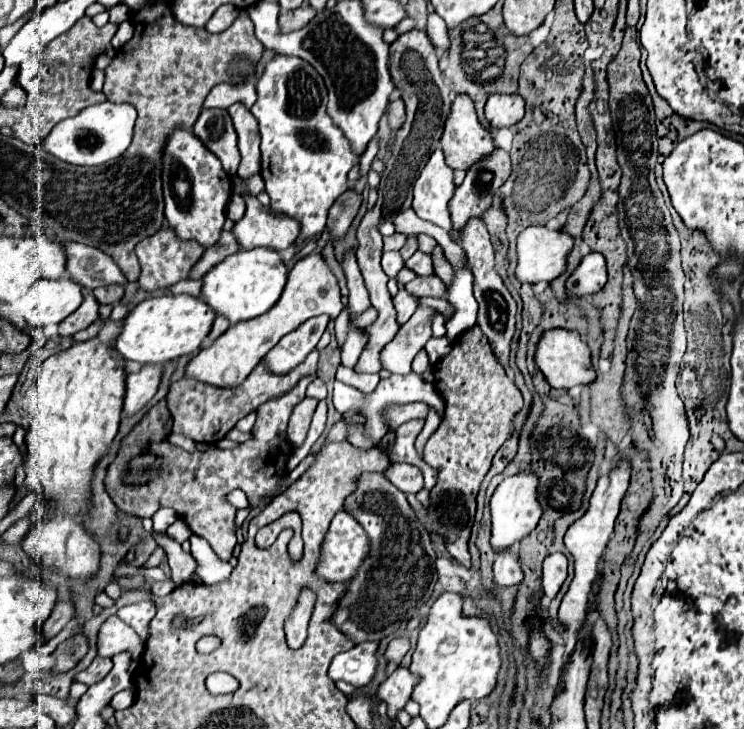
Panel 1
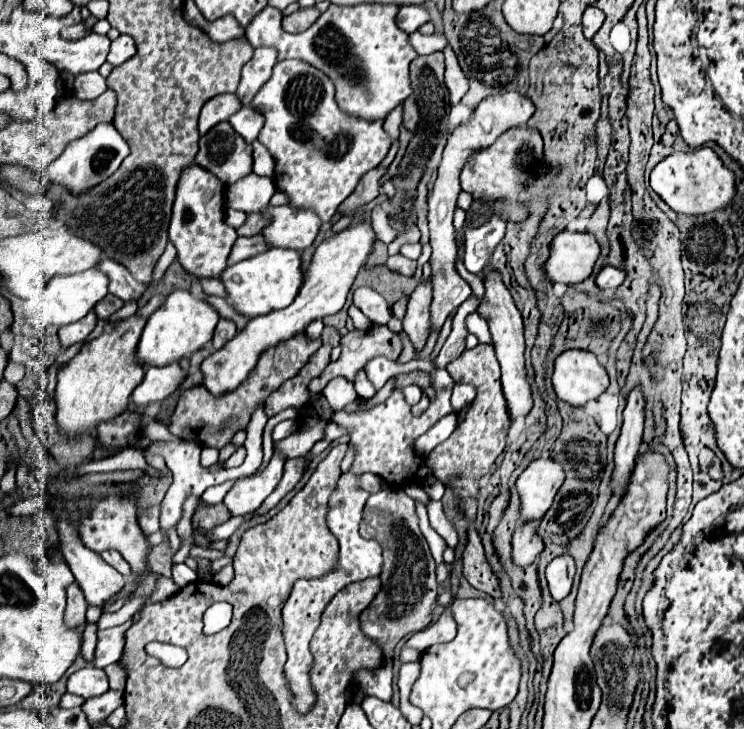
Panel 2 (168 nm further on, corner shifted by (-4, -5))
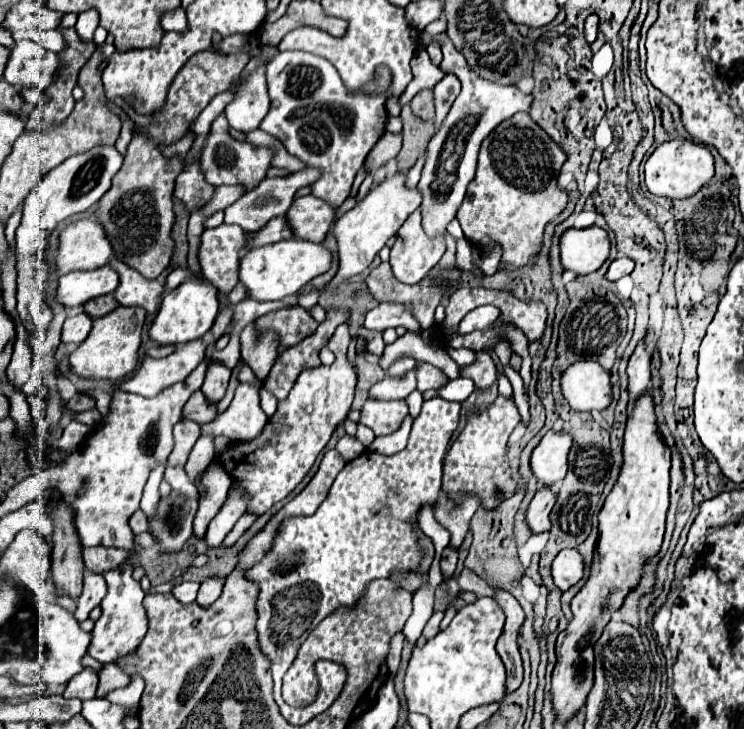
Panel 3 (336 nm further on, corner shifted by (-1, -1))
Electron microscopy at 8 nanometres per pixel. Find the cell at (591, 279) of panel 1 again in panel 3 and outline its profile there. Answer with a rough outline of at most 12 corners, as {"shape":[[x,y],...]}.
{"shape":[[629,258],[611,262],[605,278],[617,282],[633,272]]}

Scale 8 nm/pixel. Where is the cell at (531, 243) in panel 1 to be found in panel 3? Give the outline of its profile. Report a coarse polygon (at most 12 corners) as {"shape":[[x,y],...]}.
{"shape":[[569,228],[559,238],[561,266],[595,272],[609,256],[603,228]]}

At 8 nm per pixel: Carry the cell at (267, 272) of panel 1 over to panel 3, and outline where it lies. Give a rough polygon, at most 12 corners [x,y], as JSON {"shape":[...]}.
{"shape":[[305,240],[253,248],[239,282],[259,302],[283,300],[329,270]]}

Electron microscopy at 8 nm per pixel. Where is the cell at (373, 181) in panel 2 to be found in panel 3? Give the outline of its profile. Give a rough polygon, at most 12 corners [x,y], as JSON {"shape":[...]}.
{"shape":[[385,132],[369,152],[365,172],[385,166],[401,150],[401,134]]}

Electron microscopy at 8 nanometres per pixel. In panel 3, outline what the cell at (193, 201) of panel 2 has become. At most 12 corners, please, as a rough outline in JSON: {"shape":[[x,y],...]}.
{"shape":[[205,228],[197,260],[225,300],[237,278],[245,232]]}

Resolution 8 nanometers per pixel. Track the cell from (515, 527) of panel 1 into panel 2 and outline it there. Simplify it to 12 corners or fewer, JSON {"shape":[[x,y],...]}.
{"shape":[[548,456],[516,480],[520,522],[540,522],[564,470]]}

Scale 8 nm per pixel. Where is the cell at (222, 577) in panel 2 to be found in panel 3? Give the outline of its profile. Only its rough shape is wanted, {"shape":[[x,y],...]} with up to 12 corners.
{"shape":[[209,576],[199,588],[197,604],[213,604],[225,580]]}

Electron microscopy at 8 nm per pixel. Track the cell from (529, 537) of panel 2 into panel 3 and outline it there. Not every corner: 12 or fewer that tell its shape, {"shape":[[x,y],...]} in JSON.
{"shape":[[551,488],[537,490],[525,512],[533,534],[551,528]]}

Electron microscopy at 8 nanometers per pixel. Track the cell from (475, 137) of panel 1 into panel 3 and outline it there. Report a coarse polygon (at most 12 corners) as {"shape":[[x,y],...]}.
{"shape":[[527,112],[479,152],[457,210],[471,244],[529,266],[567,204],[563,150]]}

